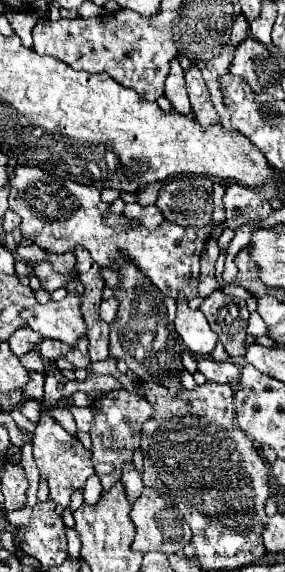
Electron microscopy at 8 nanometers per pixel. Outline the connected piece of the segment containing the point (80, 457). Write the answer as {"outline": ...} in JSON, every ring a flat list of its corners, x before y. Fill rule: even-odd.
{"outline":[[42,414,40,424,34,430,34,460,38,464,40,476,44,476,48,480,50,486,50,498,58,504,56,512,62,514,62,510,68,506,70,496,74,490,84,488,88,476,94,474,92,468,92,456,90,452,76,440,76,436,70,436,66,430,62,430,60,424,56,424,56,420,50,414]]}

